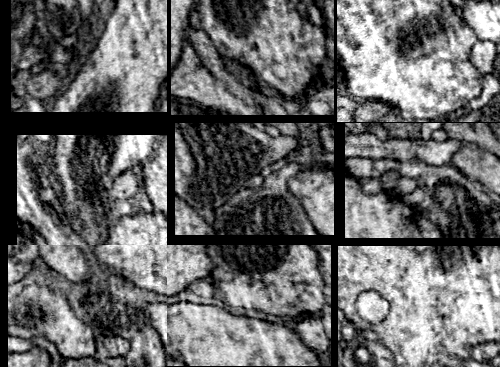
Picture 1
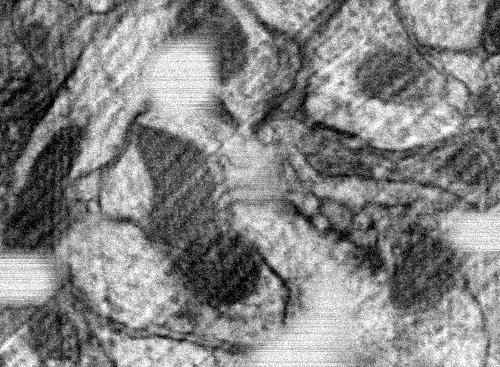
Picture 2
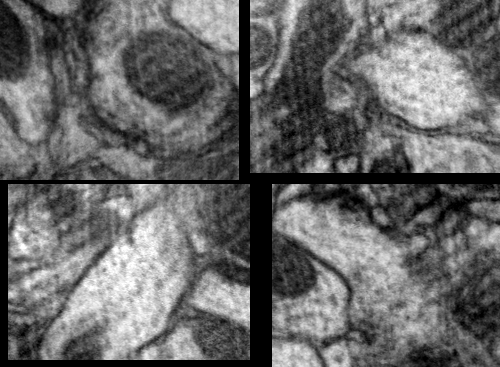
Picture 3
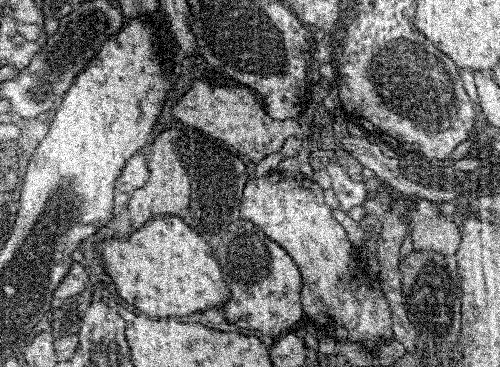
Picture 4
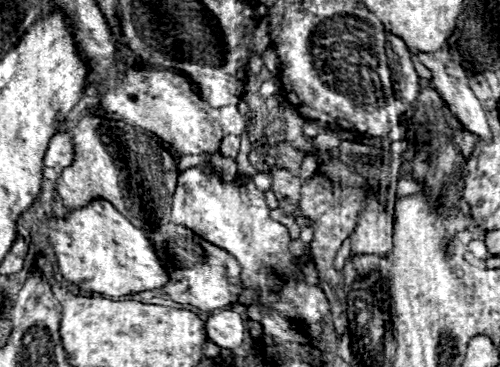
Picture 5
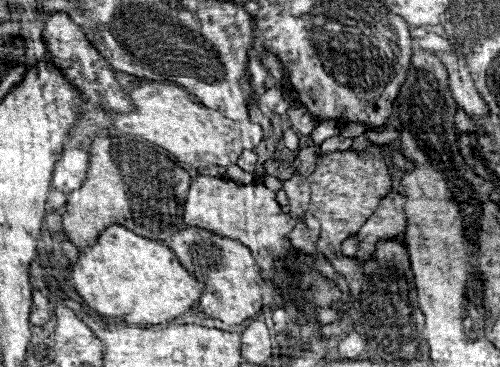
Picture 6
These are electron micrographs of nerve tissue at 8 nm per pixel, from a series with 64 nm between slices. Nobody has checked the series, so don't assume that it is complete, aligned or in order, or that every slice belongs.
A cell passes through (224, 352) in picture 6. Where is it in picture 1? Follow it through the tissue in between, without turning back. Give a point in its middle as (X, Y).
(254, 361)

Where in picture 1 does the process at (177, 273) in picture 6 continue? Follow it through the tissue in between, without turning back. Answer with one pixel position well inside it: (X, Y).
(156, 245)

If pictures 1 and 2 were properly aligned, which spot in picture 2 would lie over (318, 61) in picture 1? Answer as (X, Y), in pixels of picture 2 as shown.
(282, 93)

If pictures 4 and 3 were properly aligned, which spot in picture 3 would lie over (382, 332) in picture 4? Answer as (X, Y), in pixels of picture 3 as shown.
(430, 334)

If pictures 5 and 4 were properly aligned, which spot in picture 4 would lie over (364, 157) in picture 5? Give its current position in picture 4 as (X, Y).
(423, 173)

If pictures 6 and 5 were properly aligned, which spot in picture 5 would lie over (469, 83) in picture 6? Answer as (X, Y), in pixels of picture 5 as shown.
(481, 114)

